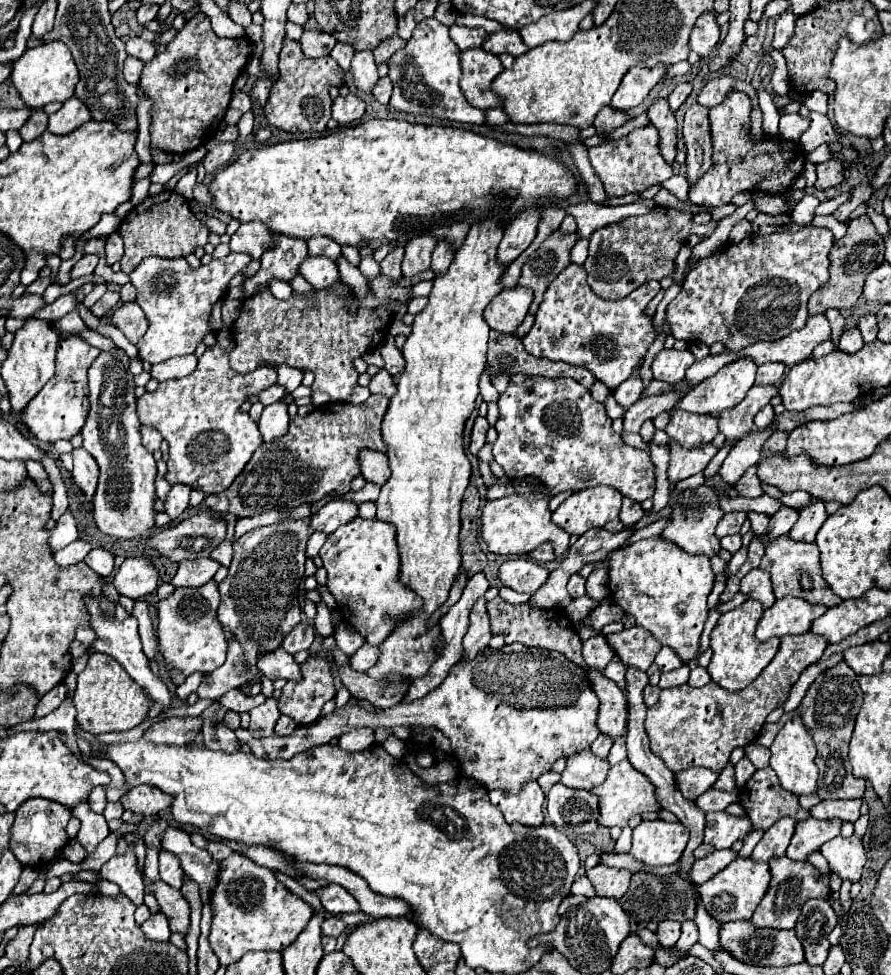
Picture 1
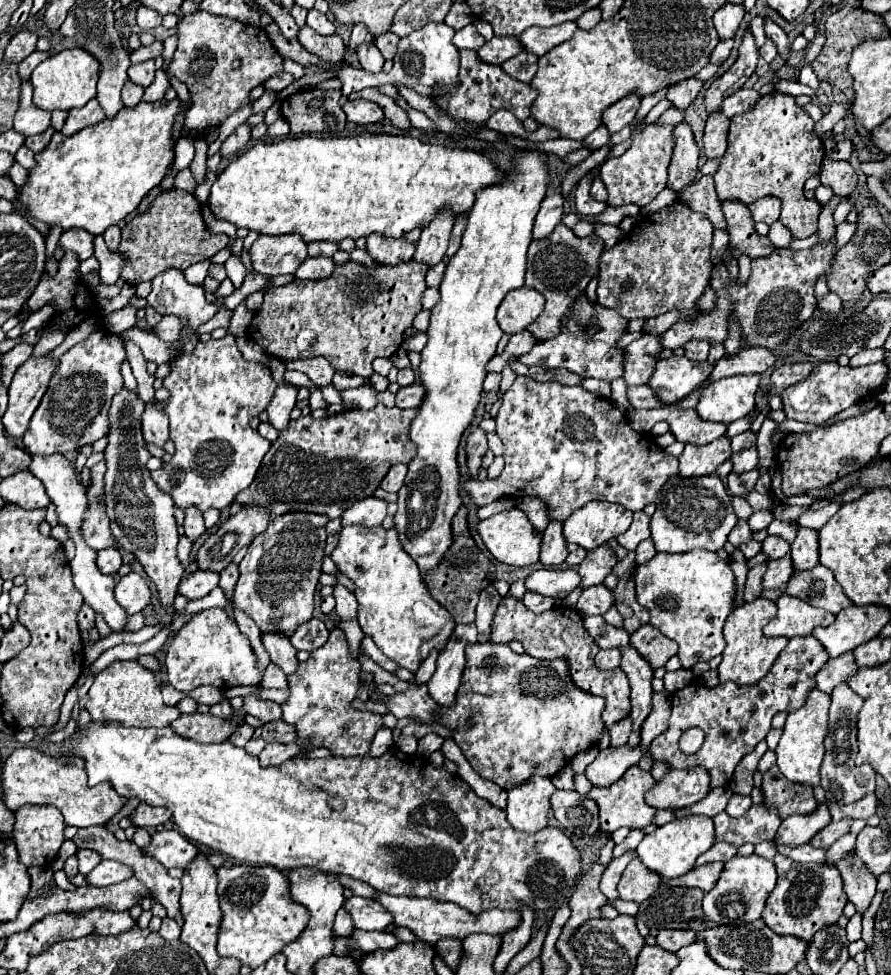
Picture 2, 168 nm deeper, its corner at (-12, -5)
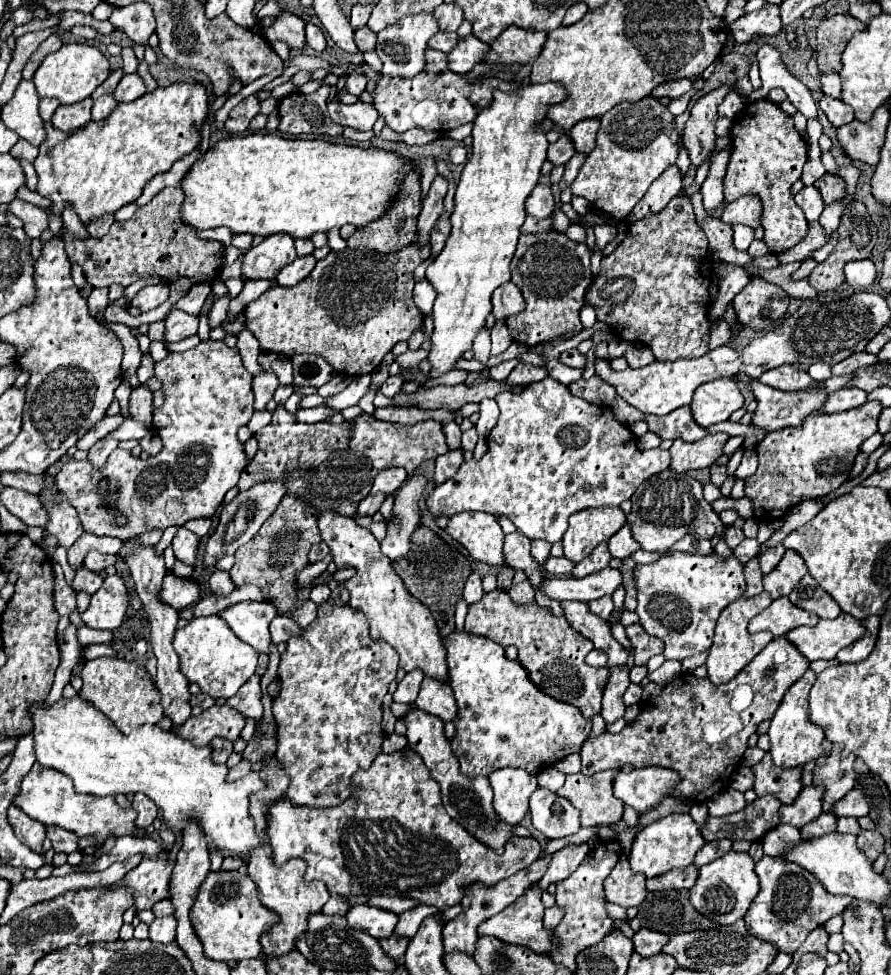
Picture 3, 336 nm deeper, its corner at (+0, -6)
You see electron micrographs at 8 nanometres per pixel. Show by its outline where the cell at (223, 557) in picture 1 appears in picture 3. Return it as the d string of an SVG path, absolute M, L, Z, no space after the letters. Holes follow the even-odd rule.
M213 572L213 576L209 578L209 586L211 586L211 590L213 590L213 594L217 594L217 596L229 596L233 590L235 590L235 586L233 586L233 582L231 582L231 578L229 578L229 572Z

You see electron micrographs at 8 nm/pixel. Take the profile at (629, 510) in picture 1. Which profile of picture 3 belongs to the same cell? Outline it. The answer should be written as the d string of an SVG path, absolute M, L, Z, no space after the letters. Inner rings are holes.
M625 524L615 536L611 536L611 540L609 540L609 552L615 558L627 558L635 550L639 550L639 544L631 536L631 524Z

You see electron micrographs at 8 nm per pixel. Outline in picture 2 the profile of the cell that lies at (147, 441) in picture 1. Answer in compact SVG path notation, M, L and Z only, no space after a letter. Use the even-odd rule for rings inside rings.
M151 399L145 403L145 411L141 415L141 431L147 443L155 443L157 447L163 447L169 439L169 421L163 407Z

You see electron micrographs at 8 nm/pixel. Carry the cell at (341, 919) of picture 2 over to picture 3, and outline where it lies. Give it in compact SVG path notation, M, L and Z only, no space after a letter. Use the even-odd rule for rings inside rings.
M331 896L329 898L329 902L323 906L323 914L327 914L327 916L345 916L345 912L349 910L349 904L345 902L345 900L341 900L339 896Z

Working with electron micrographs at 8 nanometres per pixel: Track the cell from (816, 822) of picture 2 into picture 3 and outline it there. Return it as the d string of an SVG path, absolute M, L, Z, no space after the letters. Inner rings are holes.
M815 786L803 788L793 804L779 808L781 822L791 824L795 828L803 828L805 824L809 824L811 820L815 820L823 812L821 810L821 796L823 796L821 786L819 788L815 788Z

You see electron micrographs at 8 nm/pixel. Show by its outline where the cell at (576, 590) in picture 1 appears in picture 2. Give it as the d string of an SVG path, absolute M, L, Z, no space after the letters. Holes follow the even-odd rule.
M593 585L583 589L579 601L577 601L577 611L581 615L605 615L615 603L613 591L605 589L603 585Z

